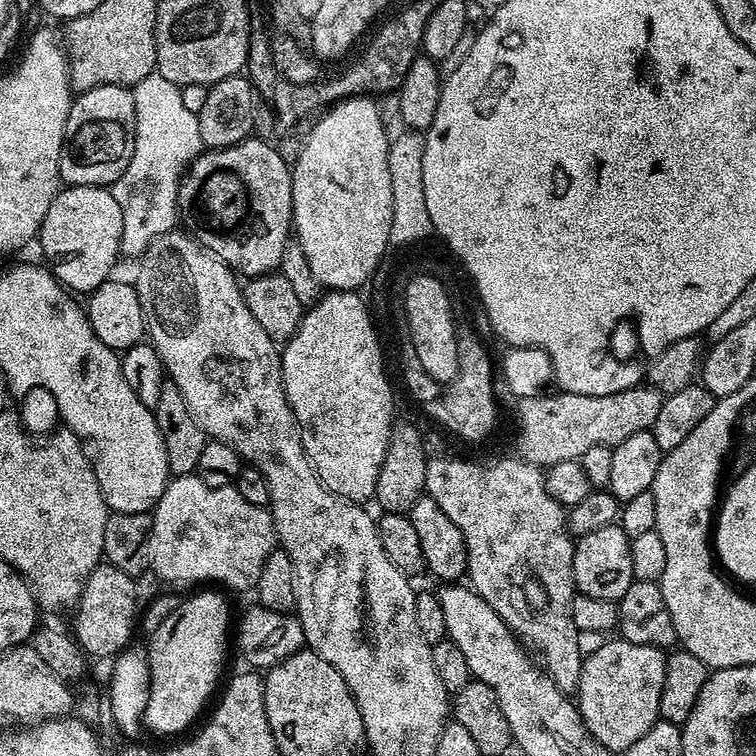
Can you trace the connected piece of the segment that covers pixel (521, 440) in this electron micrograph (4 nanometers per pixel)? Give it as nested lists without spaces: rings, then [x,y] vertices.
[[[651,386],[627,388],[605,396],[587,396],[573,392],[557,391],[556,396],[545,394],[520,400],[520,433],[516,436],[516,444],[520,447],[519,455],[537,466],[551,466],[567,460],[579,460],[590,446],[606,446],[612,448],[626,442],[630,434],[647,432],[654,426],[654,418],[658,418],[658,410],[662,410],[664,396],[659,389]]]

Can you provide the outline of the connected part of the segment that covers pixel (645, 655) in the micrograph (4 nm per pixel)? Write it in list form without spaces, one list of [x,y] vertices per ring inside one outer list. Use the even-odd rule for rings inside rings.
[[[623,638],[605,639],[602,650],[584,657],[582,674],[574,693],[580,717],[606,750],[623,754],[660,719],[662,682],[666,678],[665,649],[638,646]]]

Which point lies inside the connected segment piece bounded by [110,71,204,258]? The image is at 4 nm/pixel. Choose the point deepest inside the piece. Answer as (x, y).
(166, 141)

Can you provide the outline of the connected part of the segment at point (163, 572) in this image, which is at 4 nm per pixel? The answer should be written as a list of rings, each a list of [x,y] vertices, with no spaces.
[[[193,474],[190,476],[172,476],[168,481],[166,490],[162,494],[162,498],[157,502],[156,507],[152,509],[152,531],[148,534],[148,541],[150,542],[150,554],[148,555],[148,562],[151,571],[157,572],[162,579],[165,580],[165,585],[176,586],[172,584],[200,584],[203,580],[209,580],[209,585],[220,586],[216,584],[225,584],[228,588],[233,588],[236,592],[244,592],[255,589],[258,582],[258,574],[262,574],[262,565],[266,562],[266,558],[270,558],[272,552],[277,551],[278,541],[276,539],[276,527],[272,521],[272,513],[265,506],[254,506],[254,502],[246,502],[246,498],[242,498],[242,494],[238,494],[235,486],[222,486],[215,488],[214,486],[206,486],[206,482],[202,482]]]

